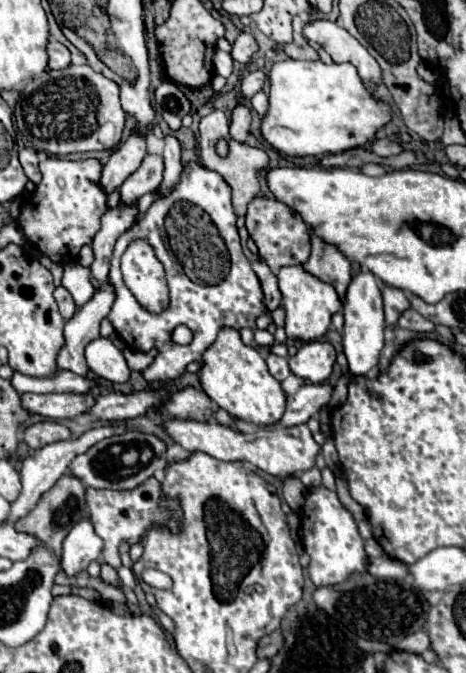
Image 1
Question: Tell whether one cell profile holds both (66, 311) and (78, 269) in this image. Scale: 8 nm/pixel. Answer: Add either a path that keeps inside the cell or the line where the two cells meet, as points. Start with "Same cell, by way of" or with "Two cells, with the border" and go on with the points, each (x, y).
Two cells, with the border (62, 285), (72, 294), (72, 298), (74, 298), (78, 308)

